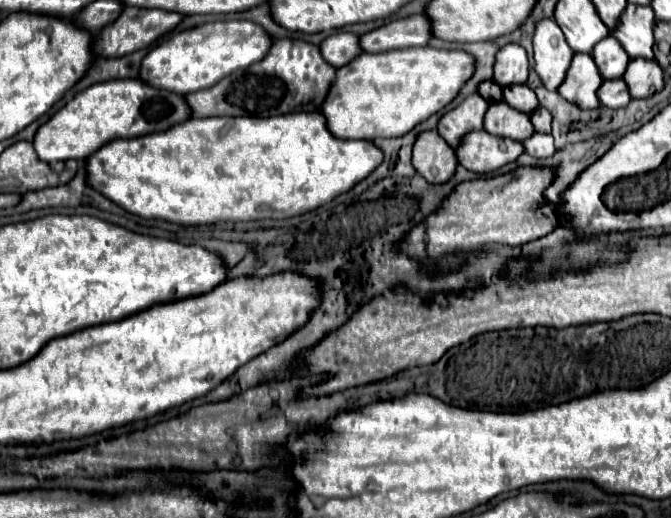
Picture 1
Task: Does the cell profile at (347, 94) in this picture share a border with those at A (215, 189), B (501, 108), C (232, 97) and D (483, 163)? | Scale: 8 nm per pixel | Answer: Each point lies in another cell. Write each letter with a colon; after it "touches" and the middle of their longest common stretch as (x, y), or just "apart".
A: touches (336, 136)
B: apart
C: touches (328, 89)
D: apart

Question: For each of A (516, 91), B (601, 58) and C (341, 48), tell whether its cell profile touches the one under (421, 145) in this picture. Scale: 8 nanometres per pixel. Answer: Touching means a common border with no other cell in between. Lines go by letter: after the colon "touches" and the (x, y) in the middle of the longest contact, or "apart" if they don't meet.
A: apart
B: apart
C: apart

